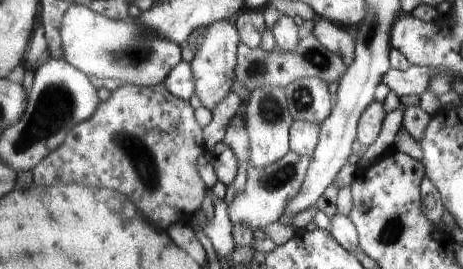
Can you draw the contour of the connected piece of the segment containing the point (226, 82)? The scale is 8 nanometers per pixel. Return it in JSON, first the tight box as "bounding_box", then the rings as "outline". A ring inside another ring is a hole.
{"bounding_box":[190,22,242,110],"outline":[[[220,22],[220,24],[212,24],[208,30],[202,30],[200,34],[196,32],[192,42],[198,46],[198,52],[190,62],[196,78],[196,96],[202,100],[204,108],[214,110],[226,96],[232,94],[236,80],[240,80],[238,76],[238,66],[240,66],[238,46],[242,44],[240,32],[234,22]]]}

